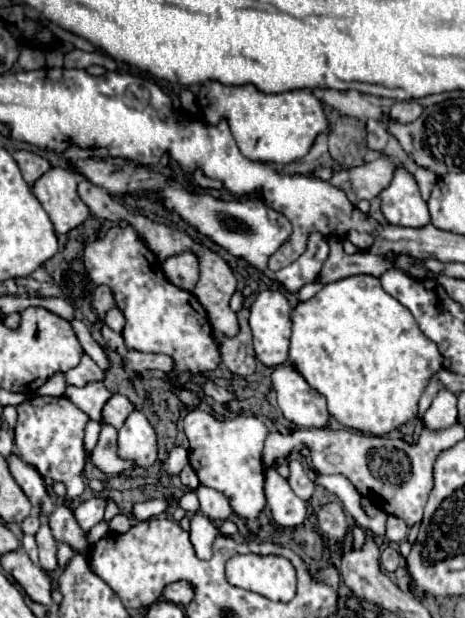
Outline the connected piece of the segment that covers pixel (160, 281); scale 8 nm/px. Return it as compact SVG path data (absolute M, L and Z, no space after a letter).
M130 225L112 227L104 239L96 239L96 241L88 243L84 247L84 267L96 285L104 283L112 289L116 307L126 317L122 337L124 337L124 345L128 349L142 351L142 353L164 353L164 355L172 357L174 371L190 371L192 375L214 371L220 365L218 345L212 337L212 327L206 319L204 307L198 303L198 299L194 295L190 295L188 291L182 291L180 287L174 287L166 279L158 257L146 247L146 243L134 231L134 227L130 227Z

